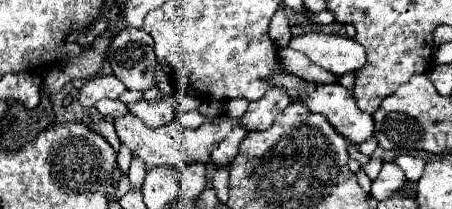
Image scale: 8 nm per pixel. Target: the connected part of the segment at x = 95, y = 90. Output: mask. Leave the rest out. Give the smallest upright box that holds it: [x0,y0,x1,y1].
[79,75,127,107]

